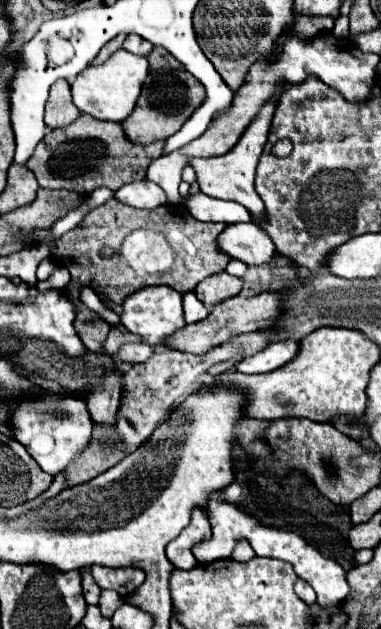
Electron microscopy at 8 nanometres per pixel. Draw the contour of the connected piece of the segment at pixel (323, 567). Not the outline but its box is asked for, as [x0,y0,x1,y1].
[193,498,349,608]

